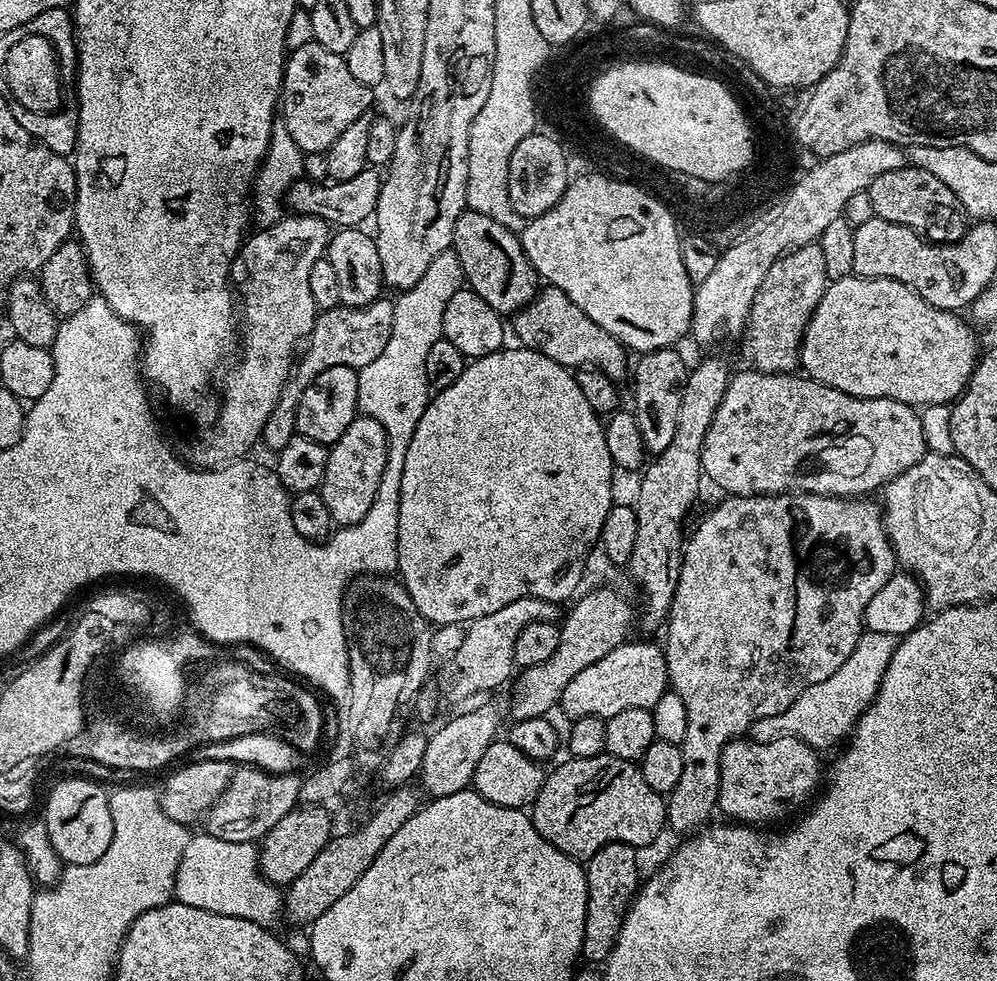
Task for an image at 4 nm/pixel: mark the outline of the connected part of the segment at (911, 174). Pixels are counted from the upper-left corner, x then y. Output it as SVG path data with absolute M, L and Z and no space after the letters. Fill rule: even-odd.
M905 166L898 170L886 170L886 174L878 174L878 178L874 178L866 191L873 216L906 226L926 240L955 244L970 227L968 211L962 206L958 194L954 194L946 182L934 178L934 174L925 168Z

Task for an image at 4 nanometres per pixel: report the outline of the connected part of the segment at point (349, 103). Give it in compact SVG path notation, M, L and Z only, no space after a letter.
M311 42L287 53L282 85L282 119L294 142L305 154L327 153L338 134L369 111L373 89L350 74L343 56Z

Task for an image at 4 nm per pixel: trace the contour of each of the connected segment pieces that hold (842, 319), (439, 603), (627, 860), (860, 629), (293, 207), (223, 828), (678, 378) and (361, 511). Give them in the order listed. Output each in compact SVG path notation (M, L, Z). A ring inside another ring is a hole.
M855 274L843 276L841 280L833 280L829 283L828 288L822 294L822 302L818 302L818 306L814 310L814 314L808 323L808 329L804 331L804 340L800 343L800 364L803 371L811 379L817 380L820 384L828 384L832 388L842 390L851 396L857 396L860 400L890 398L913 406L921 406L920 404L945 404L945 406L948 406L959 400L961 394L964 393L964 389L968 386L968 379L971 378L972 372L976 369L978 359L975 332L977 329L967 319L964 321L960 316L963 315L930 306L930 302L923 300L910 286L906 286L897 280L887 280L886 278L867 280L865 276Z
M505 346L498 352L478 356L465 363L458 382L454 382L454 386L446 386L446 390L436 392L429 399L422 418L418 418L414 438L410 438L410 446L406 450L398 514L396 567L404 589L408 591L410 598L414 598L414 606L418 606L420 613L432 626L463 625L486 614L494 614L494 610L502 610L502 606L510 606L510 602L518 602L518 598L527 596L557 602L568 599L571 601L577 595L576 587L579 586L580 575L584 572L584 559L591 554L592 547L597 547L602 534L602 522L606 522L606 514L614 503L614 465L610 450L606 450L604 424L590 406L590 402L586 402L586 394L582 394L575 375L558 362L546 358L546 354L536 351L535 348L515 347Z
M610 843L598 850L586 862L587 916L581 957L586 961L607 961L610 950L620 933L621 922L640 885L638 852L626 843Z
M781 492L774 496L728 496L724 501L701 522L696 533L687 537L682 553L682 563L678 582L674 590L672 605L668 608L668 637L662 640L662 651L664 663L668 665L668 683L671 691L682 698L682 703L686 706L686 738L680 743L682 750L682 779L678 786L666 800L666 820L676 832L691 833L701 826L707 825L713 819L712 811L715 813L720 799L720 758L722 750L731 740L743 737L751 729L758 718L766 718L774 714L782 714L810 686L818 682L826 682L850 654L854 654L854 646L858 646L860 637L865 631L864 611L866 606L870 606L870 598L886 586L888 577L896 575L898 571L898 561L896 551L892 548L892 541L888 539L888 530L885 517L882 515L882 508L879 503L875 504L872 498L841 498L838 496L820 496L817 492L806 492L803 494L793 494L792 492ZM782 568L790 570L796 578L798 584L798 604L800 604L800 614L798 614L798 626L790 628L790 614L788 612L778 612L780 608L772 608L772 592L776 600L776 592L782 586L782 582L776 582L778 578L782 580Z
M369 166L362 170L362 174L354 174L354 178L346 178L335 182L317 182L301 178L293 182L284 193L283 203L289 213L297 216L316 216L319 220L328 221L329 225L337 229L360 228L371 221L376 214L378 194L382 183L382 176L375 167Z
M237 767L232 773L232 783L203 817L202 824L208 827L205 828L207 835L239 844L263 840L270 829L278 826L278 822L282 822L282 818L286 818L286 814L290 814L301 803L301 781L296 774L276 775L261 768Z
M675 347L660 348L656 352L645 352L635 361L634 376L636 372L636 381L632 384L632 404L634 415L638 422L638 430L642 430L644 435L644 447L649 453L655 454L666 450L674 438L674 430L678 430L678 410L682 410L684 401L684 387L688 381L690 364L687 364L682 357L676 353Z
M360 414L346 426L346 434L331 445L324 480L320 483L319 494L326 502L332 515L333 525L348 528L366 518L366 510L374 506L382 474L386 470L388 439L386 430L374 418Z

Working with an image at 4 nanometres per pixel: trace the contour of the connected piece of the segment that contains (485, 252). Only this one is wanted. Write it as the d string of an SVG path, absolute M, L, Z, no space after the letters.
M465 210L454 226L451 251L456 253L458 262L462 266L467 287L476 292L478 298L482 298L482 302L489 304L495 312L515 314L536 299L538 277L530 258L526 256L526 250L522 246L519 235L510 231L506 226L494 222L494 218L486 218L477 212Z

